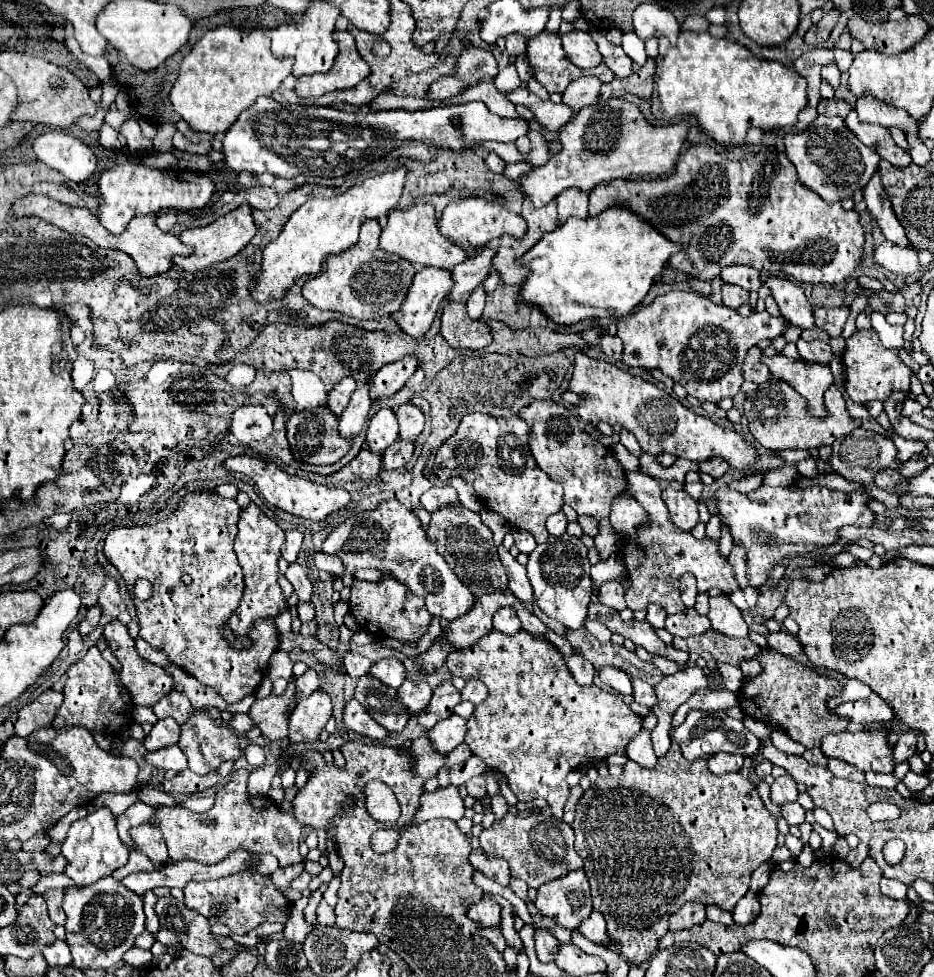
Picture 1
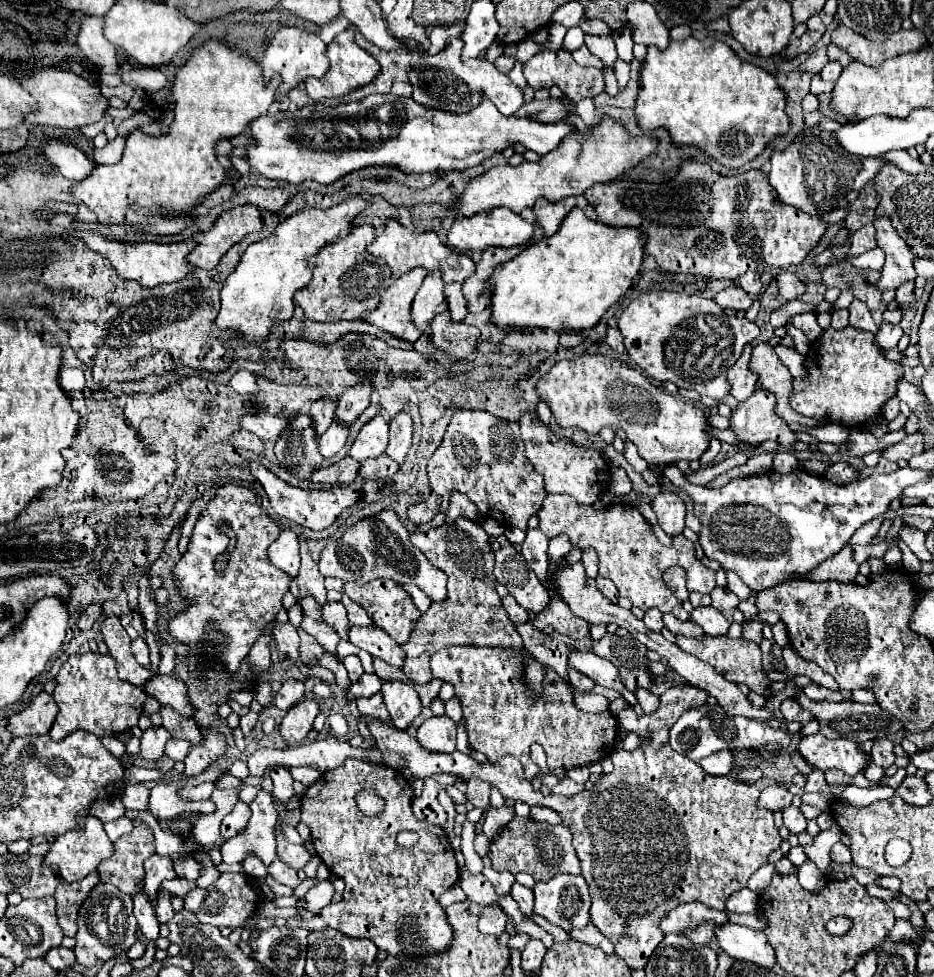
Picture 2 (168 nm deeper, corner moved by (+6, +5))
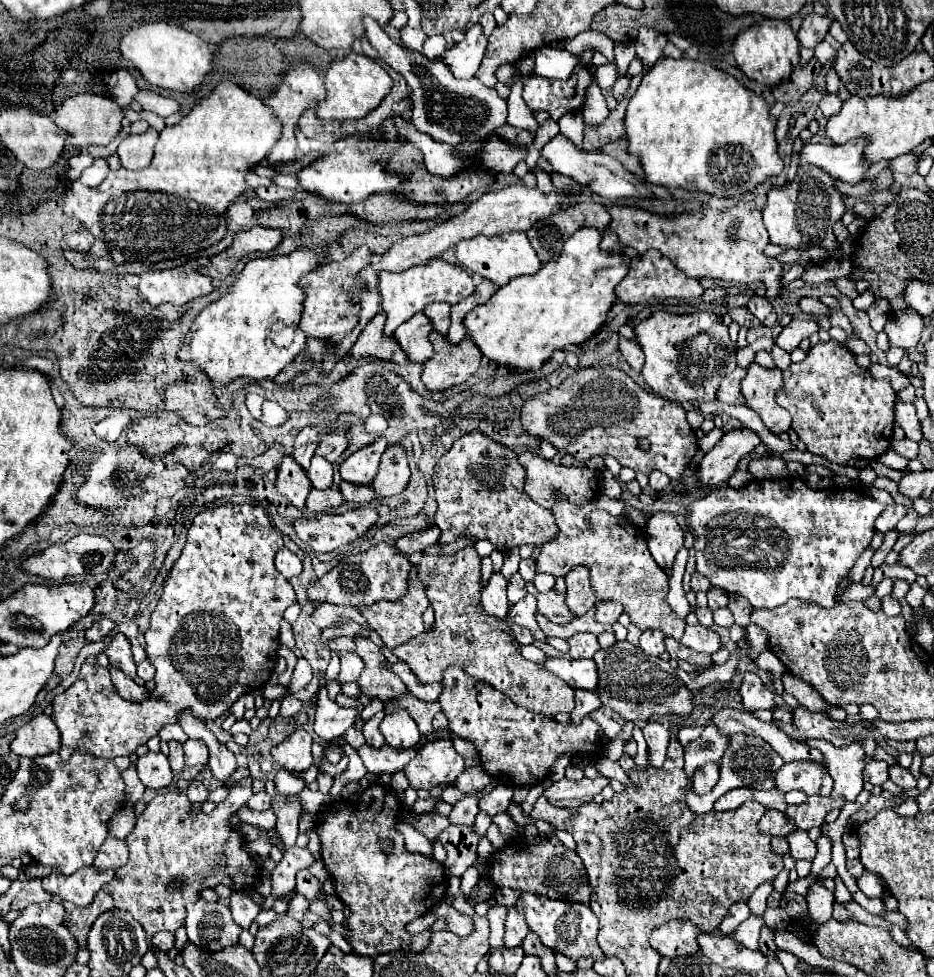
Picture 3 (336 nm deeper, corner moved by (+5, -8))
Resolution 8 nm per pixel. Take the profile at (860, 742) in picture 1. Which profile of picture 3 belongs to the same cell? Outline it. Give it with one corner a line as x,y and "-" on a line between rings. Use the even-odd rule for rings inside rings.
806,760
806,762
784,764
776,774
776,786
782,792
802,790
808,796
810,794
830,796
830,792
834,788
834,780
822,762

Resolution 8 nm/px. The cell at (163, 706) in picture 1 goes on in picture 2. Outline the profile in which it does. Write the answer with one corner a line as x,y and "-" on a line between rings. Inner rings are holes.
161,707
161,719
163,719
163,727
165,727
175,739
187,739
187,741
191,741
191,743
201,741
201,731
197,729
195,721
179,715
175,709

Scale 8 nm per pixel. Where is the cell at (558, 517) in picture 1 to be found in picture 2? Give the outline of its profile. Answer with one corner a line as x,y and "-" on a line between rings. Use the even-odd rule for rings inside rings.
527,529
527,537
523,541
523,549
521,555
525,557
525,561
529,563
529,567
533,569
533,573
543,579
549,563
547,563
547,537
543,535
541,529

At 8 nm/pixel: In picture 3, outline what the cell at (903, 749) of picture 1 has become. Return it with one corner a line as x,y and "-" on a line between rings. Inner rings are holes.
868,760
864,768
864,780
872,782
874,786
880,786
888,780
888,764
882,760

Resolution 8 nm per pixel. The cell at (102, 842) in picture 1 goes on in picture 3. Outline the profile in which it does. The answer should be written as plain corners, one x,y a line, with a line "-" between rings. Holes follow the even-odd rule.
82,866
70,876
64,876
60,870
52,870
52,874
42,878
42,888
50,894
56,894
60,900
68,900
76,906
86,906
112,878
114,868
96,870
94,866

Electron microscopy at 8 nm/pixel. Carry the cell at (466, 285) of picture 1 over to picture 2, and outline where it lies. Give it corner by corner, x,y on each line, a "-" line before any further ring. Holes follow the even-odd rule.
431,273
425,277
421,289
417,291
413,303
411,303
411,321
417,325
417,329
423,333
431,319
443,311
447,311
447,301
443,295
445,283
441,281
439,273

